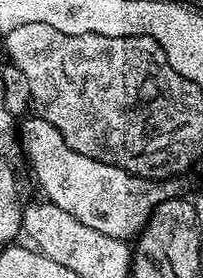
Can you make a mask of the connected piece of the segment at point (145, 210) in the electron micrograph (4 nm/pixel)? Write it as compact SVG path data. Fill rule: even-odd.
M25 117L18 126L18 141L23 157L25 159L28 157L28 162L32 165L32 174L36 177L41 192L44 193L41 195L58 208L62 208L62 212L70 212L74 220L82 220L82 224L95 228L97 232L106 232L106 236L125 240L135 239L148 223L148 217L152 215L154 208L168 198L177 197L175 181L140 178L137 174L127 174L117 166L99 162L90 156L82 156L82 152L74 152L74 148L65 144L54 124L41 118Z

